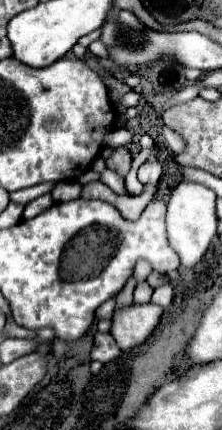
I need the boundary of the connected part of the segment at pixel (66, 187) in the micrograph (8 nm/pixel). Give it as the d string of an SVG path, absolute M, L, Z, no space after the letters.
M59 182L51 192L55 202L69 202L73 198L81 196L81 184L79 182Z

